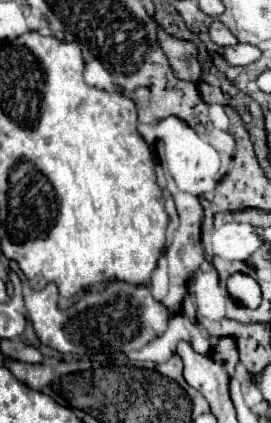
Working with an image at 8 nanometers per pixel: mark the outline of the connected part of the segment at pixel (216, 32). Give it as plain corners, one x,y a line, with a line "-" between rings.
215,21
215,23
209,27
209,35
211,35
211,39
213,39
217,45
221,45
221,47
237,45
237,43
239,43
237,37
235,37
221,21

